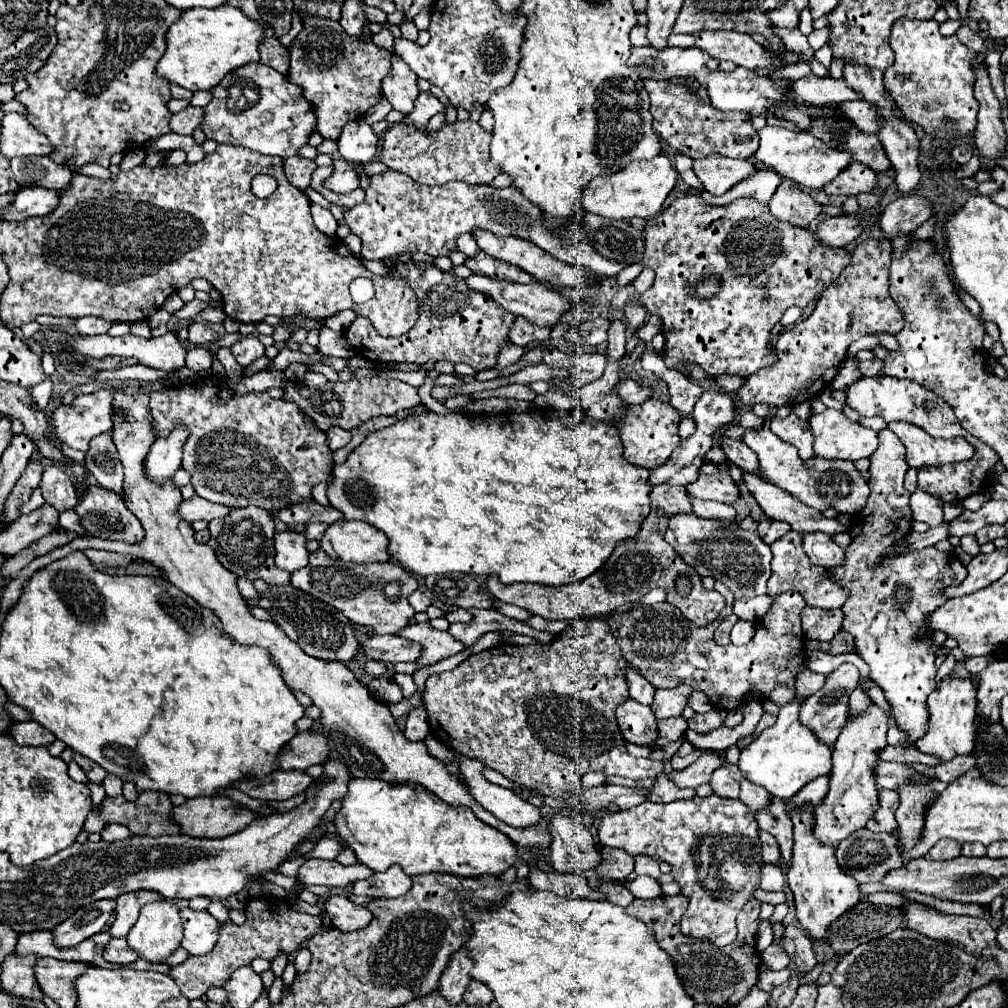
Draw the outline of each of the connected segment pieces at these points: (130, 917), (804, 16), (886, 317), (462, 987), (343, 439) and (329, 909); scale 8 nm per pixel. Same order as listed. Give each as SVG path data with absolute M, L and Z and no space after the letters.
M138 890L136 894L122 894L120 898L116 898L116 920L108 928L108 934L112 938L124 938L134 926L140 908L154 900L160 900L160 894L148 894L148 890Z
M806 6L804 10L802 10L802 14L800 14L800 24L798 24L798 30L804 34L804 36L808 36L814 28L812 28L812 16L810 16L810 8Z
M870 238L860 242L842 274L822 292L812 316L778 336L774 346L778 362L760 368L756 374L750 374L746 384L736 392L738 400L746 406L762 402L774 408L812 400L830 386L840 364L844 362L848 346L854 340L866 334L900 332L904 318L900 318L900 308L888 294L890 254L892 244L886 238Z
M462 946L450 956L448 966L444 968L440 976L440 992L448 1002L458 1004L462 1002L462 994L466 992L466 986L470 982L470 970L472 970L472 958L468 956L468 948Z
M334 426L332 430L328 430L328 434L326 434L328 438L328 446L330 446L330 450L334 452L334 450L338 450L338 448L344 448L350 440L352 440L352 434L350 432L346 432L346 430L340 430L338 426Z
M332 896L324 904L324 912L330 916L332 926L340 932L354 932L366 928L372 920L372 912L366 906L350 902L346 896Z

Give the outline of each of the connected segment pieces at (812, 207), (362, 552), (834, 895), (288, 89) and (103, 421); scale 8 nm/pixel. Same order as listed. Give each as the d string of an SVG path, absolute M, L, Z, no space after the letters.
M784 180L778 186L768 206L776 218L792 222L800 228L808 228L808 224L822 214L822 206L792 180Z
M338 520L328 526L320 540L320 548L344 562L372 564L388 562L388 538L374 526L358 520Z
M800 806L794 810L788 810L792 822L794 822L794 854L788 868L788 886L794 894L794 906L798 922L816 938L824 940L826 928L840 918L846 910L856 906L860 902L860 888L858 882L848 878L836 862L836 848L838 844L824 844L814 838L812 826L814 826L814 806Z
M252 62L252 66L242 66L236 74L228 74L228 78L210 92L212 100L204 106L200 130L218 144L234 144L260 154L290 158L308 144L308 136L314 132L316 118L302 90L260 62Z
M98 390L96 394L86 394L74 398L70 406L60 406L54 410L54 438L60 444L68 444L76 450L86 452L94 436L104 434L112 428L112 392Z

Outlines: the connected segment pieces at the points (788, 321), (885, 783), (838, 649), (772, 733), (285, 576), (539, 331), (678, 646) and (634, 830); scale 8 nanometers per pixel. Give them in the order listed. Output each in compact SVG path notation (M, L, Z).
M788 308L786 312L784 312L784 316L782 316L782 326L784 328L788 328L788 326L792 326L792 324L796 324L800 318L802 318L802 314L804 314L804 310L802 308Z
M878 762L874 768L874 776L876 776L878 788L896 790L896 786L900 786L900 782L908 782L908 778L918 778L920 774L916 774L910 764Z
M840 630L830 640L830 654L838 656L838 654L844 654L844 652L852 652L852 646L854 646L854 638L846 630Z
M796 694L792 702L782 706L778 722L766 728L750 746L746 746L738 762L738 768L744 778L764 786L772 796L782 800L792 798L792 794L798 794L808 782L818 776L826 776L832 770L832 748L826 742L818 740L812 730L800 726L799 709L802 702L804 696Z
M256 506L232 510L232 514L228 514L228 518L212 520L208 524L208 530L210 530L208 544L214 548L220 564L224 568L228 568L230 572L234 572L236 576L242 576L248 580L260 578L266 584L276 584L276 586L290 584L290 572L280 570L274 564L274 542L272 542L274 522L266 510L256 508Z
M516 318L512 330L508 334L510 342L516 346L530 346L532 342L546 342L550 340L550 328L540 328L524 318Z
M782 594L780 598L774 598L770 612L758 622L754 638L746 646L718 646L712 640L714 624L704 628L692 628L688 626L688 620L680 614L680 610L668 602L650 604L632 608L626 612L616 612L608 618L608 626L616 640L620 640L620 648L624 658L638 670L654 688L674 688L678 684L694 686L696 690L704 692L710 702L716 708L732 710L738 708L740 700L752 692L754 688L766 698L778 684L786 684L794 688L794 676L804 668L804 634L800 628L800 612L806 606L806 602L800 598L800 594Z
M694 796L670 804L644 802L632 810L606 814L598 830L604 846L622 848L632 856L650 854L672 866L682 894L690 898L680 918L684 936L708 940L714 946L728 946L736 940L736 916L752 898L760 876L760 840L754 814L740 800Z

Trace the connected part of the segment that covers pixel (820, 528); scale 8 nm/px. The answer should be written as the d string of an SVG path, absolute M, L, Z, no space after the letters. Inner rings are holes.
M744 474L744 484L752 492L752 496L758 500L762 510L768 514L768 518L788 522L794 532L800 532L800 534L822 532L822 534L834 536L848 530L838 520L824 518L818 510L804 506L800 500L792 498L788 492L776 488L770 482L764 482L762 478L756 478L754 474Z

